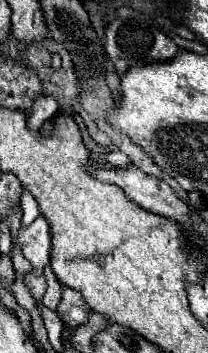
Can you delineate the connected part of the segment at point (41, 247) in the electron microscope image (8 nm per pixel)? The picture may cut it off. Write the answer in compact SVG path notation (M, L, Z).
M38 216L30 226L18 232L18 246L22 254L34 264L36 270L48 266L50 254L50 230L44 216Z

